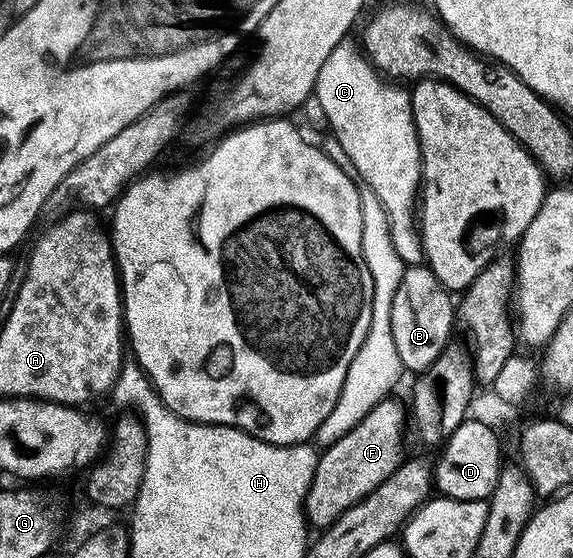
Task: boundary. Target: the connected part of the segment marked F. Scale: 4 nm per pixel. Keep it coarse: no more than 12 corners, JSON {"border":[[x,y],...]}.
{"border":[[380,400],[319,453],[304,499],[329,528],[402,463],[406,408]]}

